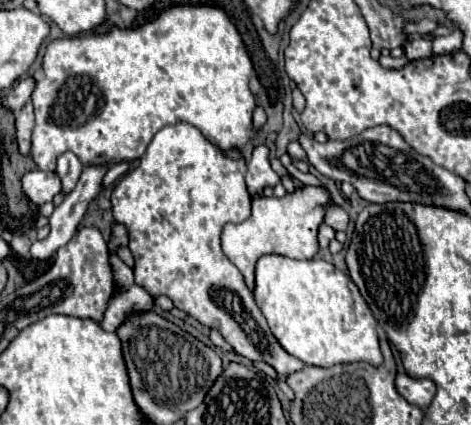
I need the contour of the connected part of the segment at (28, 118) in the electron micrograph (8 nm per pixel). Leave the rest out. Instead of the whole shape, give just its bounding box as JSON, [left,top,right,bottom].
[17,103,33,155]

